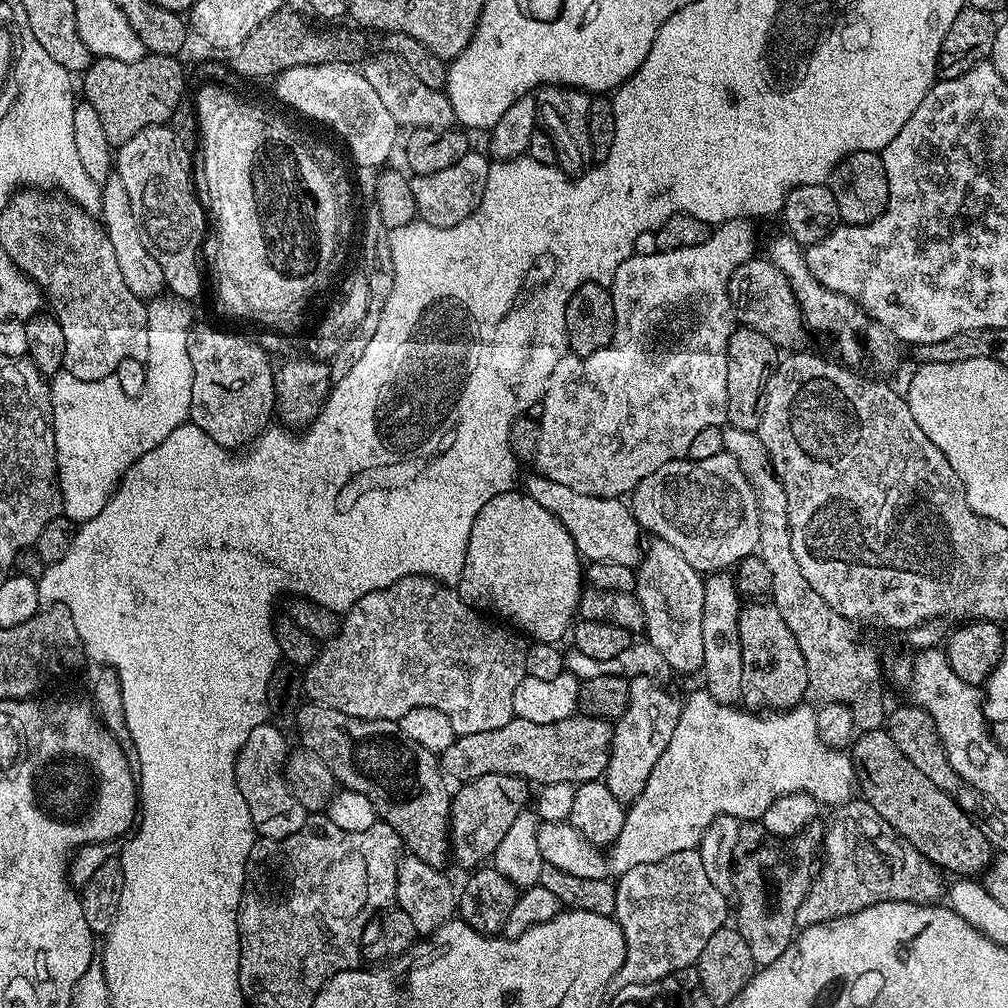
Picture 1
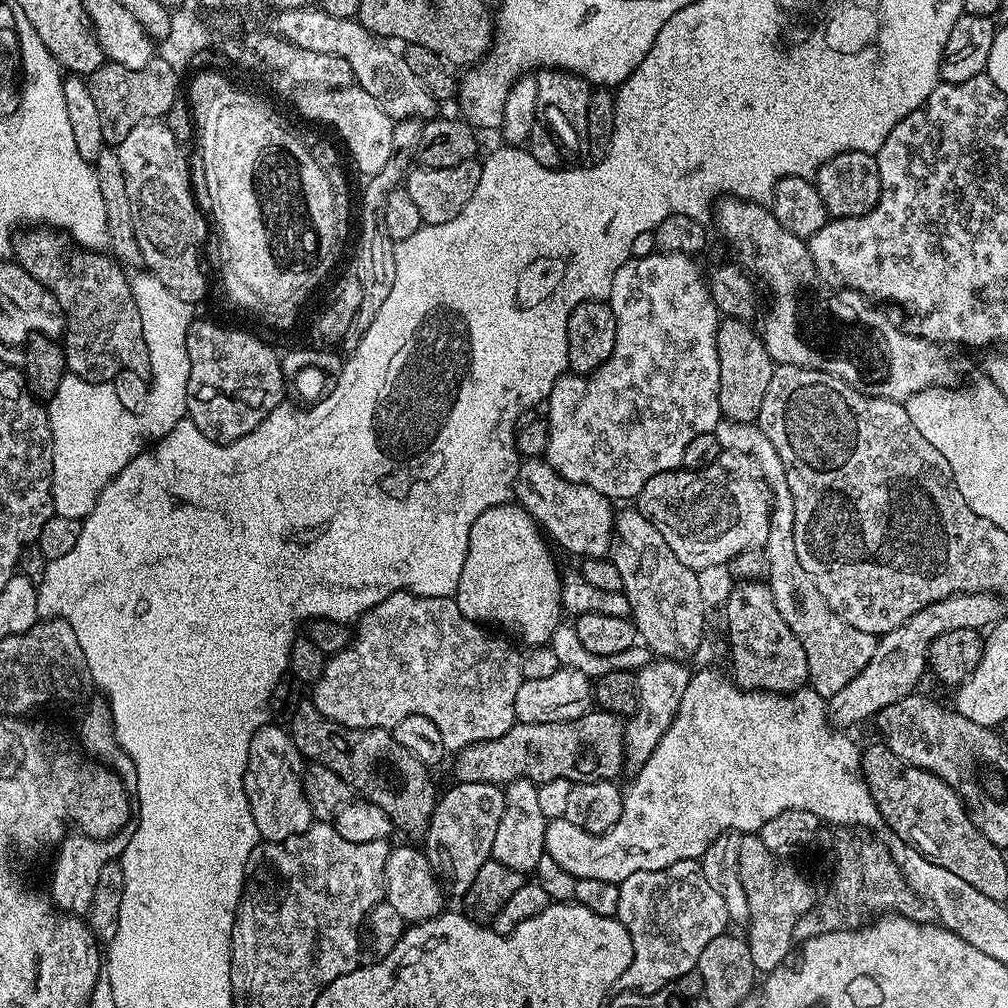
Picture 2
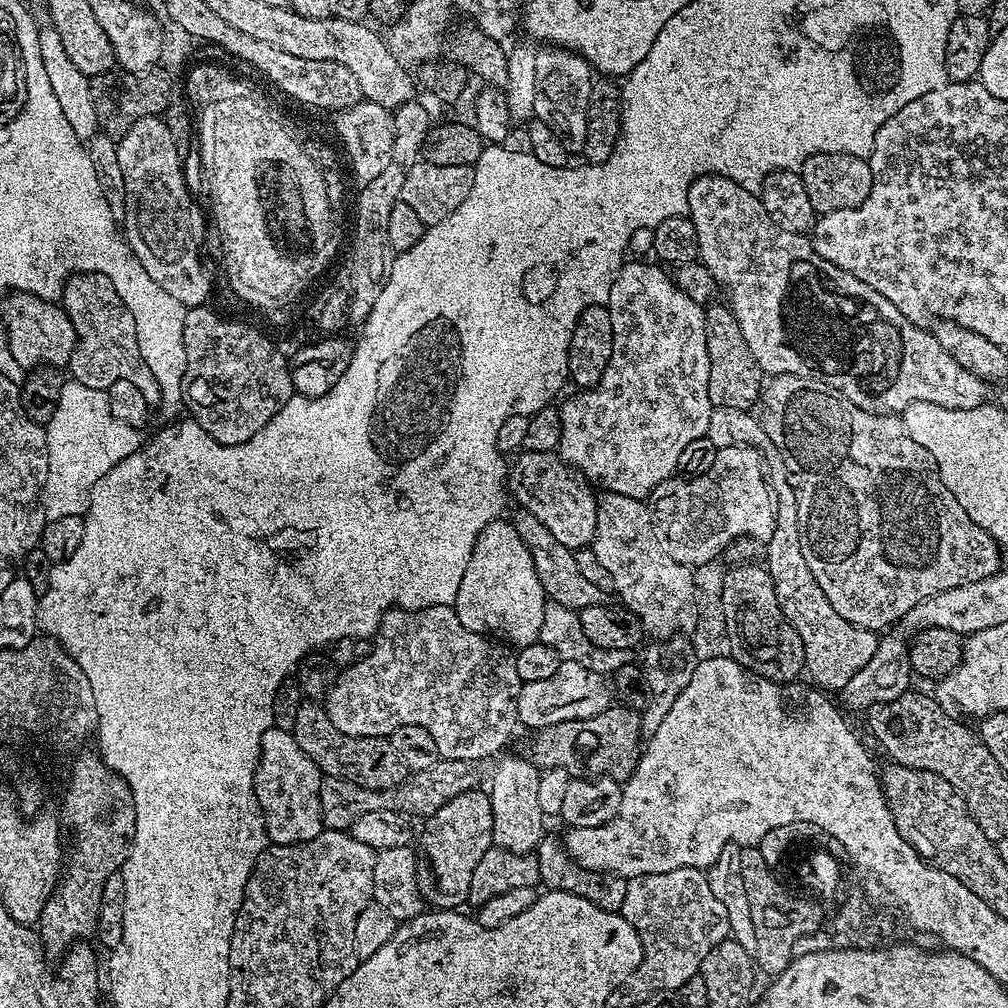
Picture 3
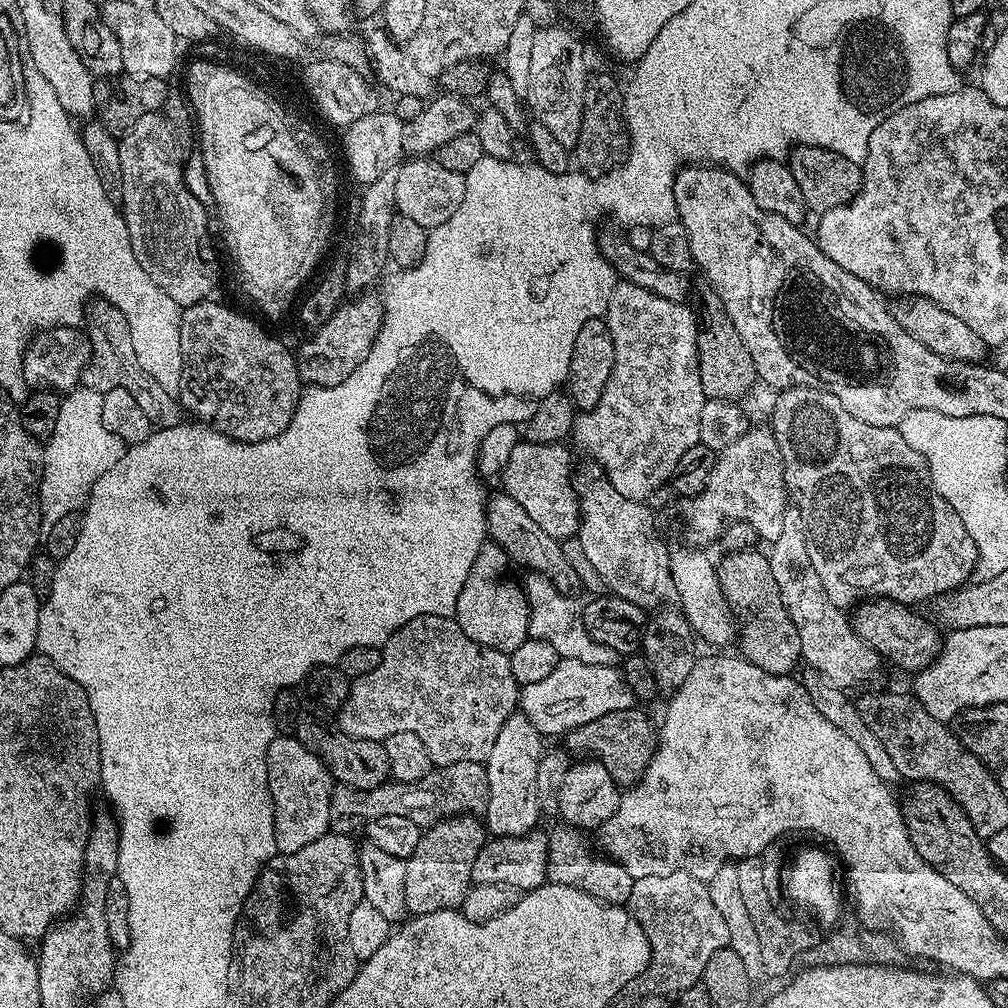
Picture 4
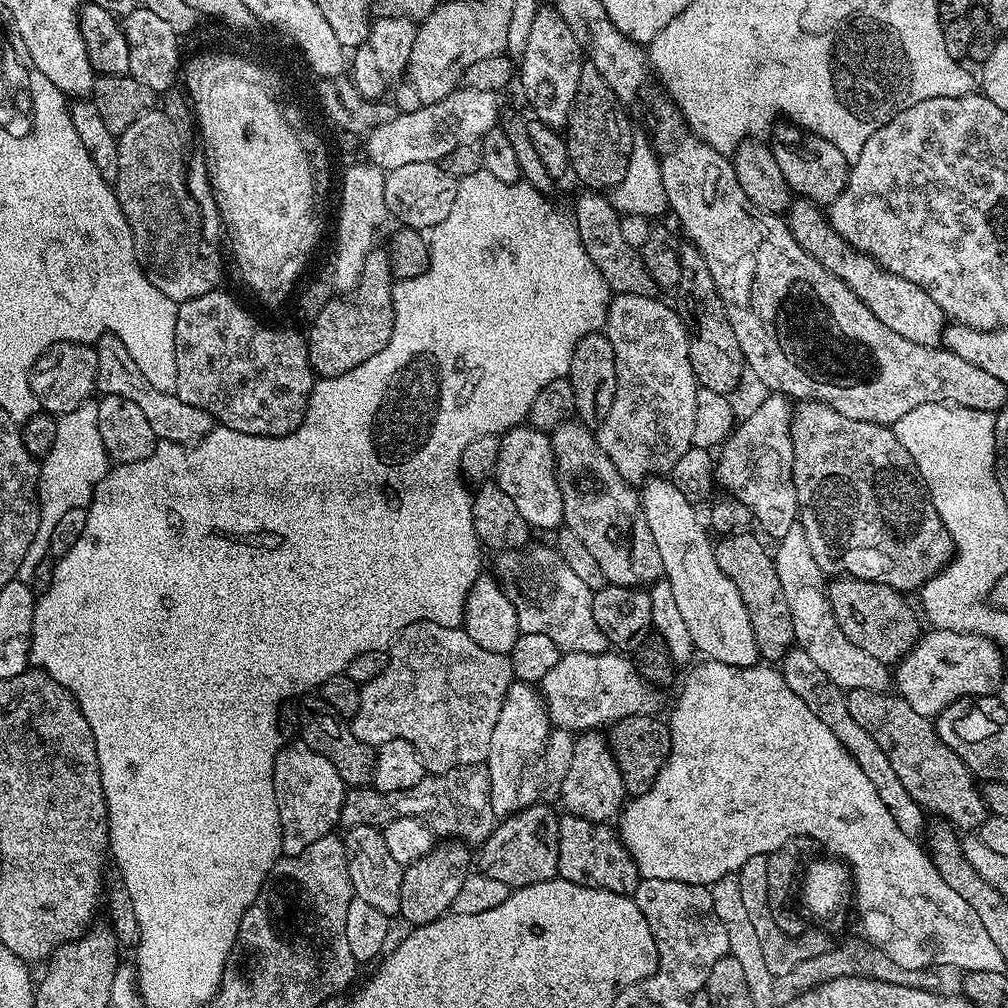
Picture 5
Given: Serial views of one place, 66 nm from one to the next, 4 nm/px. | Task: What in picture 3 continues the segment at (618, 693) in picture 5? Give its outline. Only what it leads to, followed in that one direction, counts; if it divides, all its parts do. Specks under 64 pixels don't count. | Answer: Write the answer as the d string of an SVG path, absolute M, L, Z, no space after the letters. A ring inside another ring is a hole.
M573 660L560 663L557 672L551 678L520 685L518 694L518 721L531 730L554 726L558 722L574 722L582 718L594 718L602 710L610 707L614 693L609 681L601 673L586 670Z

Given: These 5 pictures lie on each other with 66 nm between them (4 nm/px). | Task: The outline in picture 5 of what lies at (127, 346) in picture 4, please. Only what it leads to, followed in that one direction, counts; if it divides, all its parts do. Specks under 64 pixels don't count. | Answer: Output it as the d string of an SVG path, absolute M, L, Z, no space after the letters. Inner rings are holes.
M104 336L97 340L95 345L98 354L98 378L96 379L96 392L103 395L121 395L122 398L128 398L142 402L143 410L146 414L146 421L156 435L157 441L167 442L169 444L195 444L202 439L207 432L211 432L214 427L214 421L206 410L198 410L182 398L178 398L173 392L160 392L138 370L136 357L122 346L122 342L117 336Z

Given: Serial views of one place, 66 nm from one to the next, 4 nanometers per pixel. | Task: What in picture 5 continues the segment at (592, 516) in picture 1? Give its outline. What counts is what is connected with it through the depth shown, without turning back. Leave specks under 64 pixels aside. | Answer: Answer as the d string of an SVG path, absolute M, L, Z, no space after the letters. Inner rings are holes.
M531 426L507 429L499 437L494 482L510 497L518 514L526 518L529 529L552 528L564 524L564 507L556 482L556 459L549 433Z

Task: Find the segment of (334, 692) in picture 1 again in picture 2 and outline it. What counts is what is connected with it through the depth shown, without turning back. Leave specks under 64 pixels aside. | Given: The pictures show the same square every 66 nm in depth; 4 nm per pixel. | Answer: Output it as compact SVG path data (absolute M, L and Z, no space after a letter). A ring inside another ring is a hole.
M409 591L395 592L387 596L378 606L365 612L355 628L354 639L347 648L327 657L322 674L310 688L310 692L312 692L311 703L315 704L316 709L326 718L330 718L347 728L386 728L391 730L396 727L398 722L402 722L402 718L406 718L410 714L422 714L433 720L438 726L441 745L445 749L448 747L449 753L452 754L460 752L471 744L502 738L502 734L506 734L506 730L510 730L512 725L517 723L514 714L514 697L518 695L518 686L525 680L520 669L521 649L511 639L505 638L503 635L500 635L501 637L491 636L488 633L491 631L487 627L477 624L475 620L466 618L466 614L462 614L462 610L458 610L452 596L415 596L413 592Z

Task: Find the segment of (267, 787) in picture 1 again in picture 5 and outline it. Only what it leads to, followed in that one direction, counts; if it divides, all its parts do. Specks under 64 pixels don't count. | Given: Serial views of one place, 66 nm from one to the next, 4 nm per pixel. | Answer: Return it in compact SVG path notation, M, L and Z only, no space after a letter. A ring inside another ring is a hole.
M288 742L281 747L274 762L274 794L282 826L282 846L285 857L297 856L318 838L333 835L340 824L340 811L346 785L327 758L322 758L303 742Z

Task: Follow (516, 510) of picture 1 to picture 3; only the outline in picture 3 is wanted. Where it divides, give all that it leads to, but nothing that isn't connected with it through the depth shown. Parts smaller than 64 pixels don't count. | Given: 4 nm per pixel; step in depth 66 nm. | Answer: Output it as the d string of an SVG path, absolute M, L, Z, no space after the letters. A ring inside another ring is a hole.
M507 519L491 520L478 534L474 542L474 554L470 554L466 574L462 574L462 583L458 586L454 607L458 614L458 622L462 622L466 630L499 638L516 648L525 648L539 641L546 607L544 587L538 578L538 570L534 570L530 550L524 545L522 538L518 538L518 530L514 530L514 526Z

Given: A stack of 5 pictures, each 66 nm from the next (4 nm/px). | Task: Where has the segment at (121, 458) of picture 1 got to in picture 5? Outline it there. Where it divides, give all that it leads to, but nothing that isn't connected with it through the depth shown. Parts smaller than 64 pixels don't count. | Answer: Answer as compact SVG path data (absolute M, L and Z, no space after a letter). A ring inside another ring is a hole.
M89 402L63 413L56 422L54 446L50 446L50 454L46 454L40 464L40 525L34 542L30 542L29 561L43 560L49 555L48 539L54 522L69 510L87 509L98 482L102 482L109 467L110 457L99 434L96 404Z

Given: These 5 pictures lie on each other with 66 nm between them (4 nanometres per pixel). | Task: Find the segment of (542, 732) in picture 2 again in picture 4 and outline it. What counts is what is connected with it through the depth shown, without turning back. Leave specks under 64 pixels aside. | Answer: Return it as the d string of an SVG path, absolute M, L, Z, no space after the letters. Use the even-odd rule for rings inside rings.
M633 706L621 712L606 714L602 718L594 718L594 722L586 722L586 726L578 726L567 733L567 751L573 757L591 758L604 764L621 789L627 790L633 784L639 784L654 758L658 743L657 725L654 720L652 724L651 718L639 707Z

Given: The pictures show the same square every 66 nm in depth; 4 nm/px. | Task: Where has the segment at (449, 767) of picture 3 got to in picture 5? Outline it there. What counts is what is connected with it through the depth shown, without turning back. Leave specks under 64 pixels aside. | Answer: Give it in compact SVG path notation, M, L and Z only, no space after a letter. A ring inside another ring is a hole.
M471 764L454 770L446 770L435 774L425 775L418 786L410 786L410 790L394 790L393 792L379 792L371 786L356 786L345 791L340 824L345 829L358 826L383 826L394 822L398 818L418 818L433 829L440 828L441 837L455 838L469 846L479 846L486 838L490 838L496 829L498 817L494 814L494 806L490 806L490 774L484 764Z

